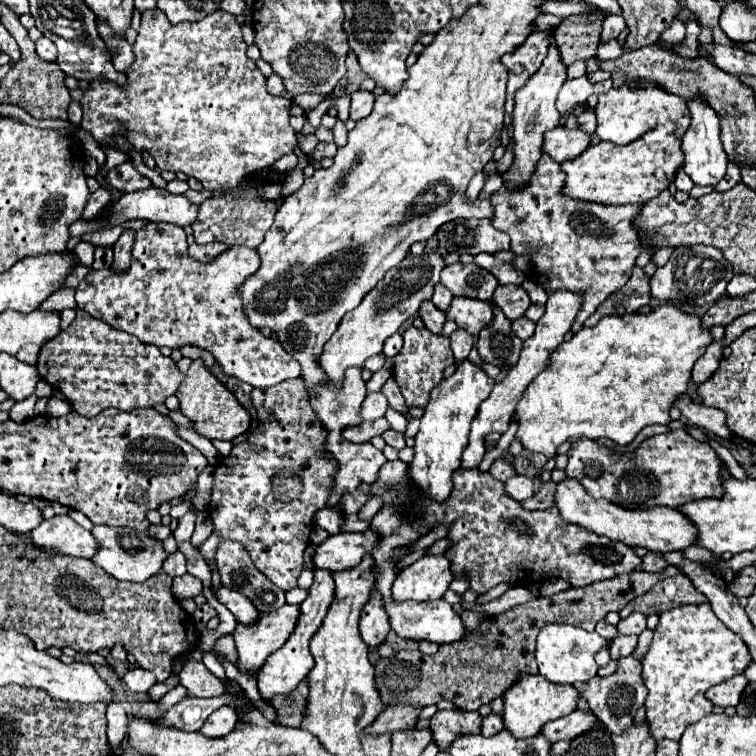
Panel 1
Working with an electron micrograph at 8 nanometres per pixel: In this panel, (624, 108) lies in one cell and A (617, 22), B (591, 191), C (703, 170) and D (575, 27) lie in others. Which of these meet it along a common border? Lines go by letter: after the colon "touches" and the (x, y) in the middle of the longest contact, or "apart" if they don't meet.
A: apart
B: touches (645, 134)
C: touches (689, 117)
D: apart

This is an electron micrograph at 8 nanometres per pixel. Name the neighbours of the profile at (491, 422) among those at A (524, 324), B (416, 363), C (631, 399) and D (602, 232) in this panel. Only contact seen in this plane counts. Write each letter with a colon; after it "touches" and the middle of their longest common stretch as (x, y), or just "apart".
A: touches (532, 333)
B: apart
C: touches (536, 375)
D: touches (575, 293)

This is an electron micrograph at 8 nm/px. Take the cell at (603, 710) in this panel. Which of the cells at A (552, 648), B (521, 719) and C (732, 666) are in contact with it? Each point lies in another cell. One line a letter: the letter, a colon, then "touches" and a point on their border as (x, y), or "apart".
A: touches (586, 681)
B: touches (577, 690)
C: touches (643, 683)

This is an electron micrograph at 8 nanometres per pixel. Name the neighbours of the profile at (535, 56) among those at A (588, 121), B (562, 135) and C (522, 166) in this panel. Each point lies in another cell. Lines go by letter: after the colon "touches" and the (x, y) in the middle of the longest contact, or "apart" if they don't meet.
A: apart
B: apart
C: touches (527, 80)

